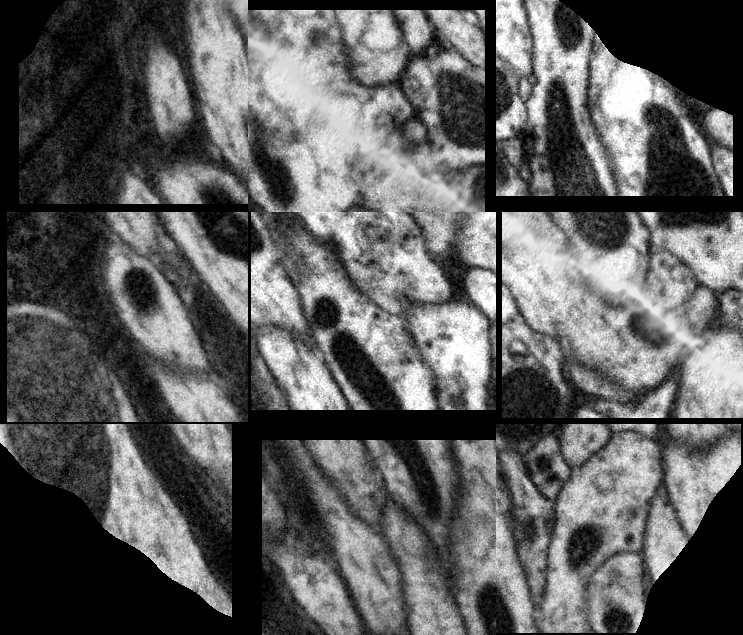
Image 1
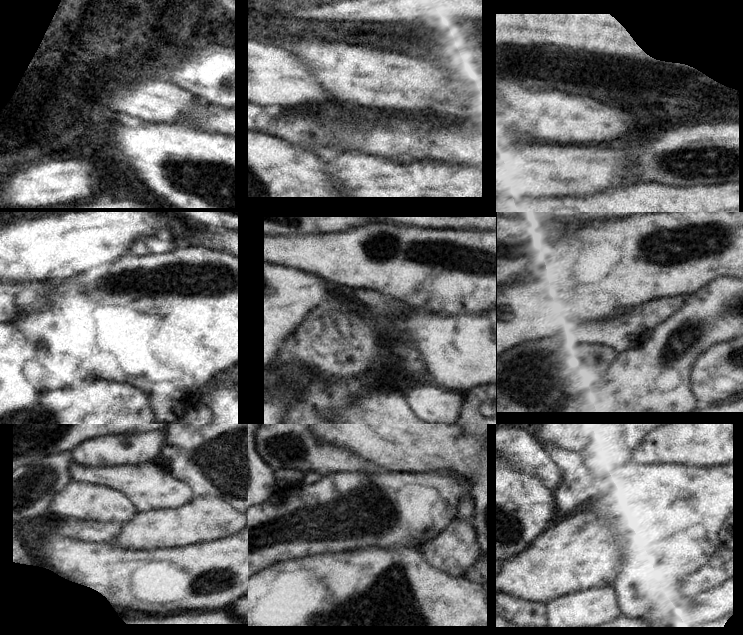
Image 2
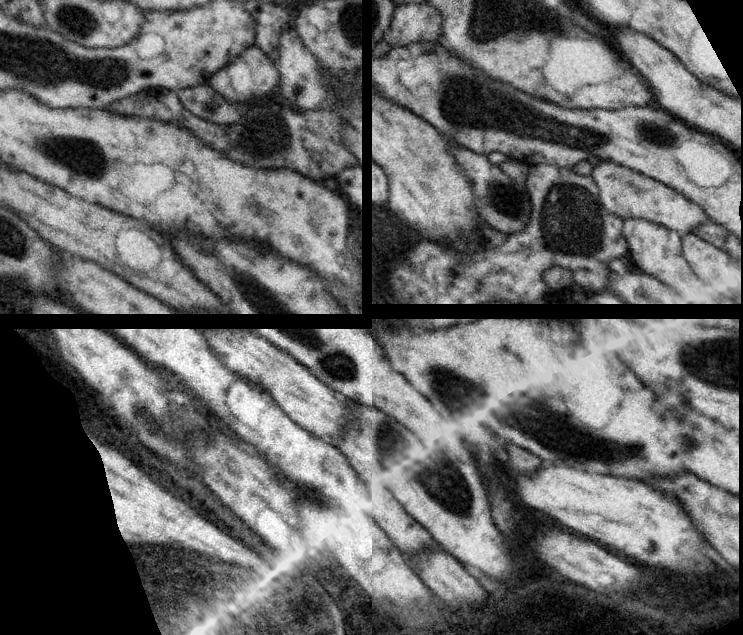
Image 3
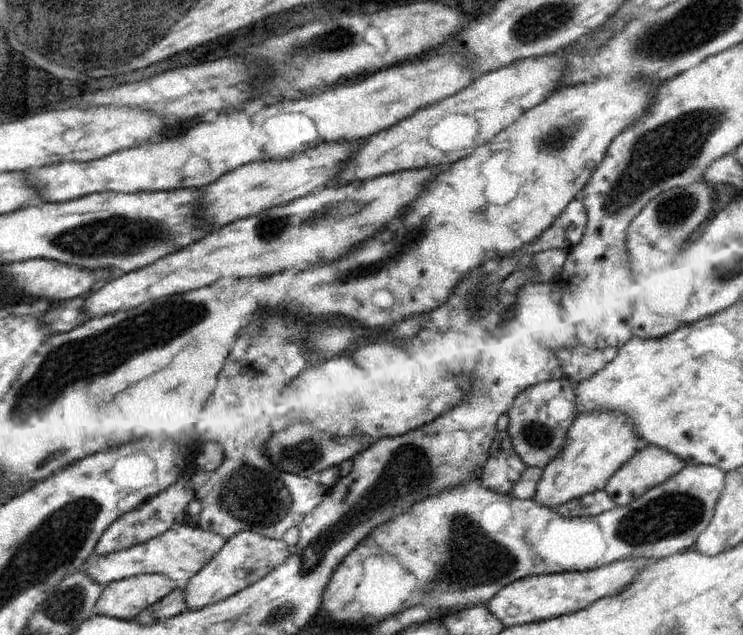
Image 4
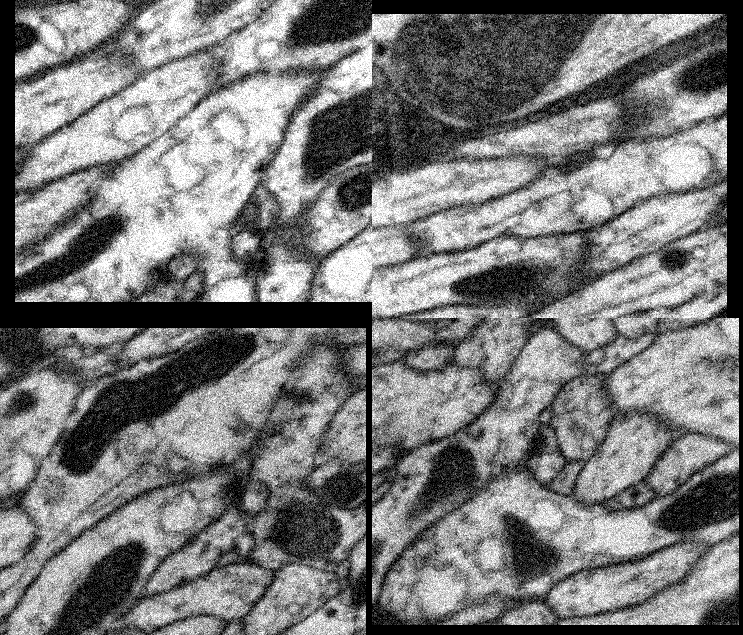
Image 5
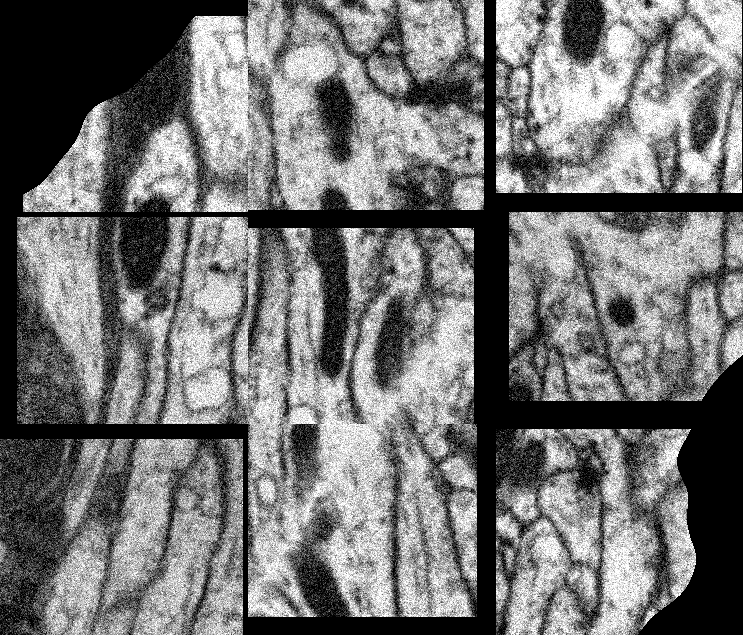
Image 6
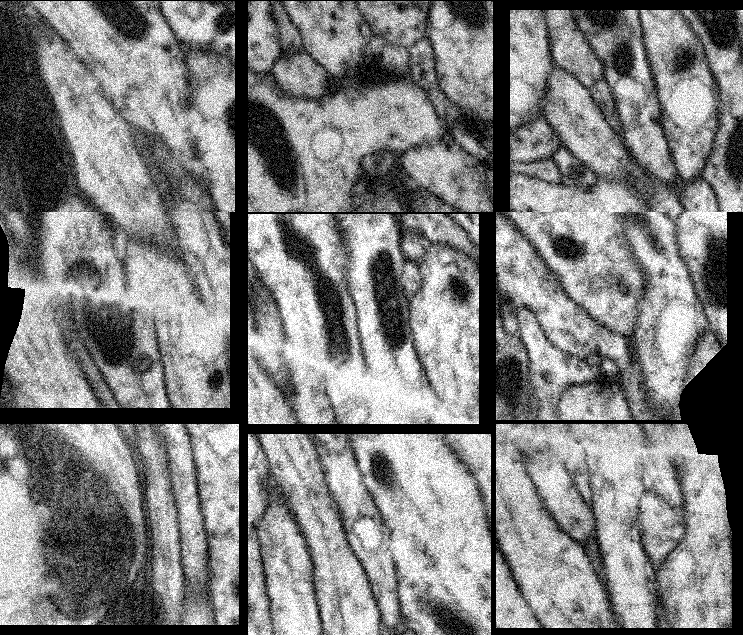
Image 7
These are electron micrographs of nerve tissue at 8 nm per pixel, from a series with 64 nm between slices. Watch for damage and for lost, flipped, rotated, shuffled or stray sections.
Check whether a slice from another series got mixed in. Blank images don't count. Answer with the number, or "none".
none

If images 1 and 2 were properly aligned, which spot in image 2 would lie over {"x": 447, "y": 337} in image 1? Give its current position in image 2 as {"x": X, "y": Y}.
{"x": 459, "y": 349}

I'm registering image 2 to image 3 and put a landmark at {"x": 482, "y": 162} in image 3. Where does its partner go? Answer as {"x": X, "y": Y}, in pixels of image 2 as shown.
{"x": 321, "y": 465}

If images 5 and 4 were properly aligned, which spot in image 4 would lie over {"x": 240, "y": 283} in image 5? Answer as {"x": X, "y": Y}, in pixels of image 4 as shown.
{"x": 544, "y": 300}

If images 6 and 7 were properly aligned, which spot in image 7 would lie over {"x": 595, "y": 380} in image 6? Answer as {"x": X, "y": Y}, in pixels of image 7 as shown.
{"x": 571, "y": 320}

